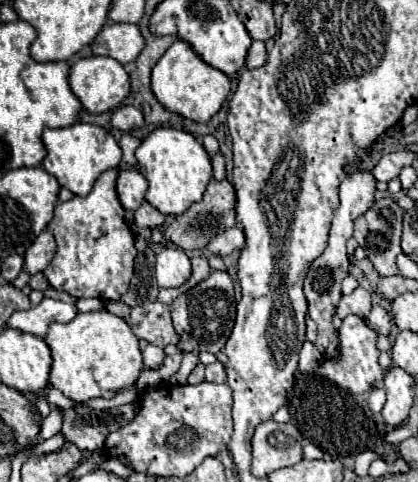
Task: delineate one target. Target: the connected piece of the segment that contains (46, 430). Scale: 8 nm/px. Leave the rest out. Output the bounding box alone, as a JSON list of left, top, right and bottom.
[40,409,62,439]

